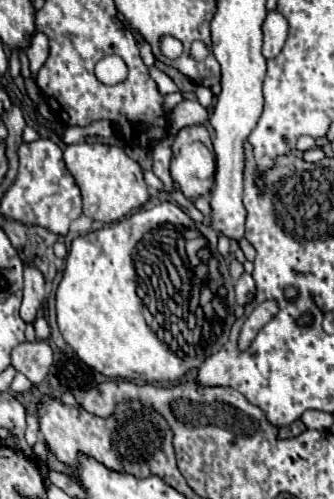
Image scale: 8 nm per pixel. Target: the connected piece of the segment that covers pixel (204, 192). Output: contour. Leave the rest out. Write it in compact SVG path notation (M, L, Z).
M187 126L179 130L173 142L173 158L171 158L171 178L181 188L181 192L195 200L199 196L209 196L215 182L215 152L211 144L211 136L205 126Z

